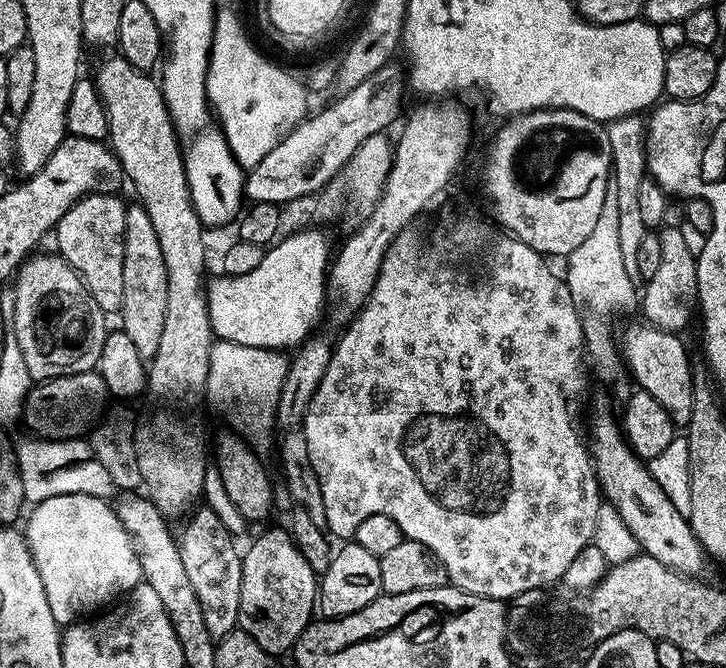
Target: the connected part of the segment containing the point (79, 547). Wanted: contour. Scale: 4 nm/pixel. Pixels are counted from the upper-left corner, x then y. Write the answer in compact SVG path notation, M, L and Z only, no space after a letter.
M62 494L58 498L46 498L46 502L35 505L31 511L27 513L28 549L34 558L34 566L38 566L38 578L42 578L46 602L50 602L50 614L54 614L56 624L75 624L81 618L119 601L143 581L144 574L134 542L108 500L94 498L90 494Z

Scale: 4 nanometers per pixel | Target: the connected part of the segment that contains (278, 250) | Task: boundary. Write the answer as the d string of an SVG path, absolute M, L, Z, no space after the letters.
M296 232L293 236L286 236L265 251L262 262L258 262L258 266L250 274L217 274L213 280L211 277L207 281L208 313L216 340L238 342L238 346L292 350L317 331L316 323L320 316L322 320L322 313L326 308L326 273L330 268L328 240L320 232Z

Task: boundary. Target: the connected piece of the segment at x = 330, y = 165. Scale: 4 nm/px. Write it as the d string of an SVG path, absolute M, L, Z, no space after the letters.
M390 62L382 70L366 78L366 82L339 95L339 99L334 104L322 109L317 116L312 114L301 120L260 162L250 168L244 186L245 197L252 204L270 202L281 206L287 206L291 200L300 200L303 196L315 197L342 170L346 162L349 162L366 138L390 129L389 127L396 120L396 115L400 112L400 107L404 104L404 88L406 92L406 76L401 65L399 68L396 62Z

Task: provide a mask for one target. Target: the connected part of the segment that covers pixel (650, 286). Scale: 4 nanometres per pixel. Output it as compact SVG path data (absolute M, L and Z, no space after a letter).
M684 228L659 229L658 235L662 242L662 266L654 273L642 288L643 319L664 332L683 333L683 328L691 322L698 308L698 274L696 273L697 256L690 254L690 246L686 246Z

